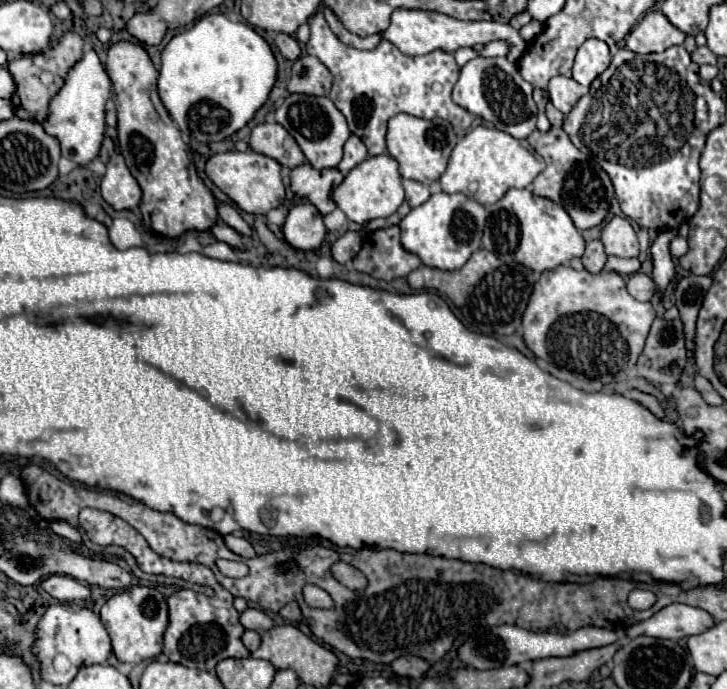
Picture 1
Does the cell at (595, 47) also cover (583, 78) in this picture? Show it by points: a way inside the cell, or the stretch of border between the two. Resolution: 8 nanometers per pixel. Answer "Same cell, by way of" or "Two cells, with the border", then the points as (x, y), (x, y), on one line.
Same cell, by way of (592, 67)

